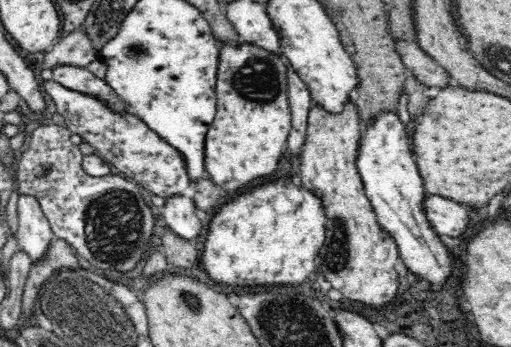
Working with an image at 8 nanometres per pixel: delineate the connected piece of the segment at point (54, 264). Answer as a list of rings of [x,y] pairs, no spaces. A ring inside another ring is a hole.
[[[56,235],[52,238],[48,246],[46,255],[38,261],[33,262],[28,279],[23,289],[22,312],[25,321],[32,321],[35,313],[37,313],[37,297],[43,283],[54,273],[62,269],[78,268],[80,264],[74,256],[76,251],[73,247],[63,239]]]

